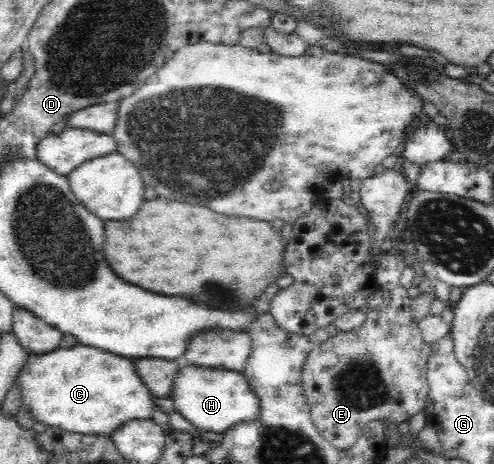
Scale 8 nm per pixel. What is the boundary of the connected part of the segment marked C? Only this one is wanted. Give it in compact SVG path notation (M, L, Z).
M80 343L72 348L58 348L43 355L30 354L26 360L26 364L22 366L17 378L18 383L20 383L20 389L22 389L22 407L29 408L29 413L37 421L37 424L42 422L50 428L64 428L65 430L79 434L103 435L110 437L115 431L118 431L118 428L121 428L124 424L127 424L132 420L151 420L152 416L154 416L154 410L157 408L156 397L154 398L151 388L144 383L143 377L136 372L135 359L118 356L111 352L101 351L99 348L89 347Z

